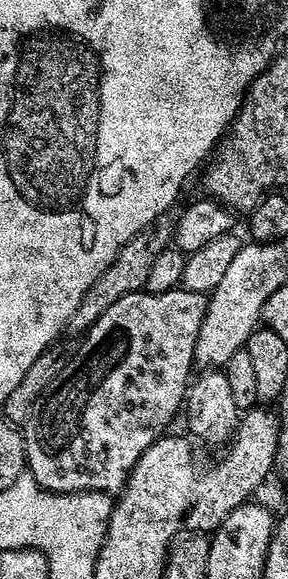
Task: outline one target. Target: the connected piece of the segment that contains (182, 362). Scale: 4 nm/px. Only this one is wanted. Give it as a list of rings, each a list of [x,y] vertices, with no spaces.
[[[144,289],[121,297],[121,301],[113,301],[113,305],[109,305],[109,309],[105,309],[105,313],[101,313],[101,317],[97,317],[95,324],[82,336],[83,344],[79,348],[77,346],[74,348],[71,363],[63,378],[43,396],[37,408],[39,423],[31,421],[22,428],[23,443],[27,447],[26,470],[37,481],[39,487],[43,487],[46,491],[56,491],[66,495],[73,495],[80,491],[101,491],[104,495],[118,496],[119,492],[126,487],[127,478],[130,477],[131,470],[137,465],[141,455],[145,453],[145,449],[149,449],[149,445],[156,443],[170,428],[167,426],[174,421],[178,411],[180,414],[181,408],[184,406],[189,380],[192,378],[191,371],[193,372],[195,362],[197,333],[201,333],[201,323],[205,321],[207,301],[208,296],[202,291],[176,289],[154,295],[152,291]]]

